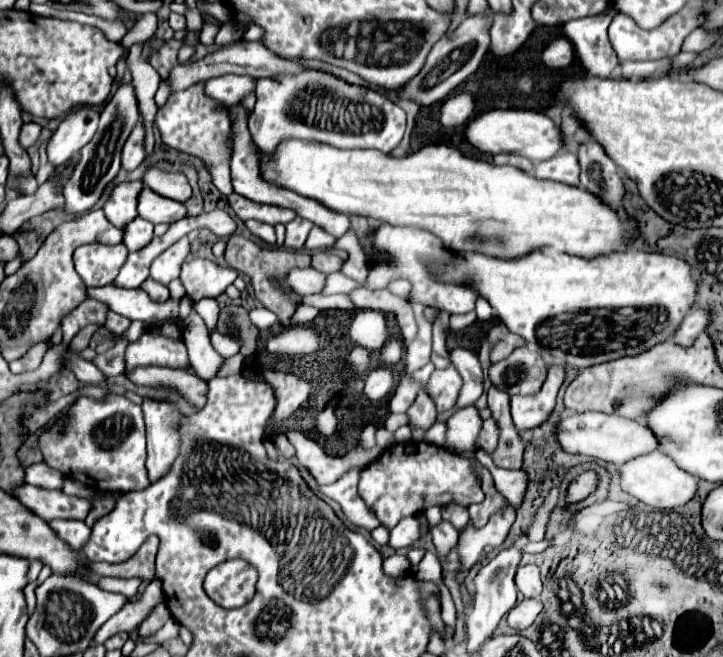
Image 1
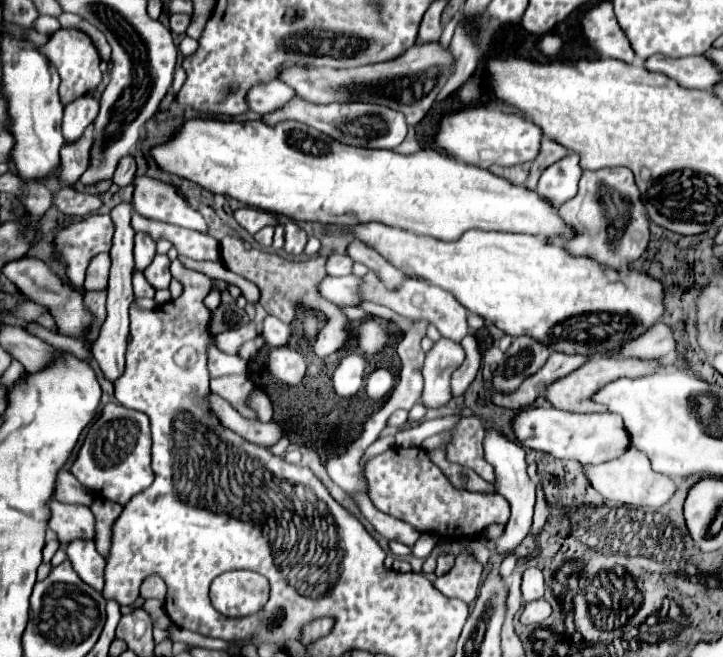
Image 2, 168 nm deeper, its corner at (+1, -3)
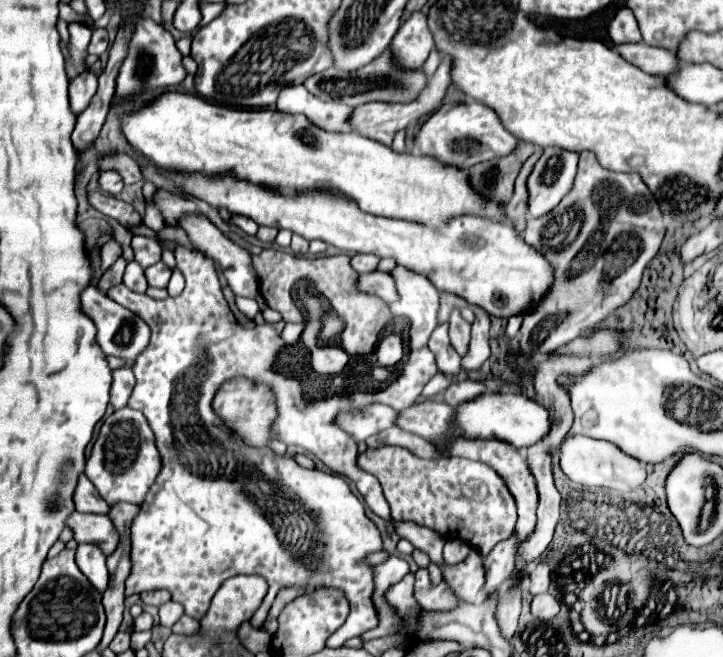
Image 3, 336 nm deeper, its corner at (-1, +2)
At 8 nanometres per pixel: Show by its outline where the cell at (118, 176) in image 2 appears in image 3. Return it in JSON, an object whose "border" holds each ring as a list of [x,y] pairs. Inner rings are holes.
{"border":[[[104,170],[100,172],[100,190],[106,194],[118,194],[124,188],[122,176],[116,170]]]}

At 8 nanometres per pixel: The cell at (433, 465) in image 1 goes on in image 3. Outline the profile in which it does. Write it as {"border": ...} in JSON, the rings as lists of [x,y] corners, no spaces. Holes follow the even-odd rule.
{"border":[[[400,446],[366,448],[358,456],[360,468],[372,472],[384,490],[394,520],[414,520],[452,540],[466,540],[484,556],[500,540],[512,536],[516,504],[504,480],[480,462],[464,458],[422,460]]]}

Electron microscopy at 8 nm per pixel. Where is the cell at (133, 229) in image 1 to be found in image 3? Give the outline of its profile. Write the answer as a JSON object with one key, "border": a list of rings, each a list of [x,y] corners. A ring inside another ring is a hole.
{"border":[[[138,234],[132,238],[132,248],[134,248],[134,254],[136,254],[136,262],[142,268],[156,264],[160,260],[160,254],[162,254],[160,242],[146,238],[146,236],[138,236]]]}

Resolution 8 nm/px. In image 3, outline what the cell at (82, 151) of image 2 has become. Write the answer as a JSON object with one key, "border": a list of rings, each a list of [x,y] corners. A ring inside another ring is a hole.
{"border":[[[124,32],[124,36],[116,36],[114,46],[110,48],[110,58],[108,64],[104,68],[104,72],[98,76],[98,92],[92,98],[92,104],[78,116],[74,132],[72,132],[72,144],[76,148],[76,152],[84,152],[88,150],[94,140],[98,138],[108,110],[110,110],[110,102],[114,96],[114,80],[116,80],[116,72],[120,68],[120,60],[124,58],[124,46],[128,42],[128,32]]]}

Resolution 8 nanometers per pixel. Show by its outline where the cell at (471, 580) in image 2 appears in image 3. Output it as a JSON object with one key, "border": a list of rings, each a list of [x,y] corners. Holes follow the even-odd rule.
{"border":[[[428,570],[416,572],[416,592],[414,592],[414,596],[424,610],[452,610],[452,608],[462,604],[458,600],[458,596],[454,596],[452,588],[448,588],[446,580],[442,580],[440,584],[434,586]]]}

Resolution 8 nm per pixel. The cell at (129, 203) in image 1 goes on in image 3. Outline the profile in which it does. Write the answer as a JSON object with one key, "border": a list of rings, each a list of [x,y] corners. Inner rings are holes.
{"border":[[[126,368],[114,370],[112,376],[114,376],[114,380],[112,380],[112,390],[110,390],[110,404],[114,410],[118,410],[118,408],[126,406],[126,400],[132,394],[136,380],[134,380],[132,370],[126,370]]]}

